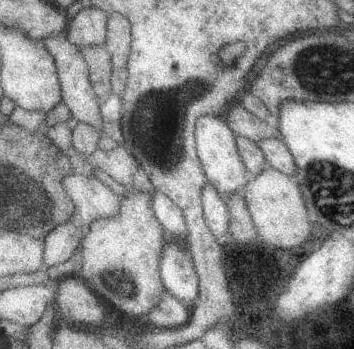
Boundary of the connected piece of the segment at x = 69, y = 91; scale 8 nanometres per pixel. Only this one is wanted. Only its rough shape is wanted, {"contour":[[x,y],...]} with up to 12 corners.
{"contour":[[67,33],[43,41],[79,123],[103,133],[101,97],[85,53]]}

